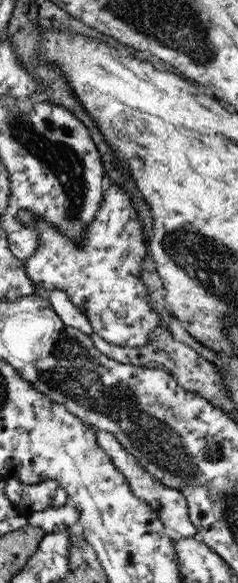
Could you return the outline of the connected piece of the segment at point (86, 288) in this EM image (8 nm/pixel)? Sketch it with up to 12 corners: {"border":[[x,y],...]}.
{"border":[[111,182],[80,239],[22,209],[41,235],[25,262],[38,294],[64,290],[92,330],[149,345],[162,317],[149,240]]}

